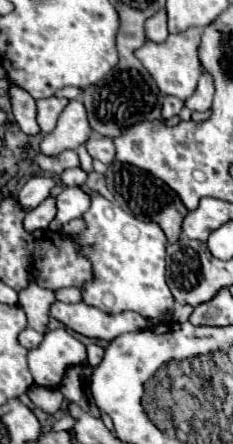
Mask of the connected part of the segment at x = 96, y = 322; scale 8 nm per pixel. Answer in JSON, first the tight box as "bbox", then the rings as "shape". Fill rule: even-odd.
{"bbox":[49,301,149,341],"shape":[[[55,301],[49,313],[75,333],[105,341],[111,341],[127,331],[139,331],[149,327],[149,321],[135,311],[123,311],[113,315],[113,313],[103,313],[101,309],[95,309],[91,305],[85,305],[83,301],[81,303]]]}

